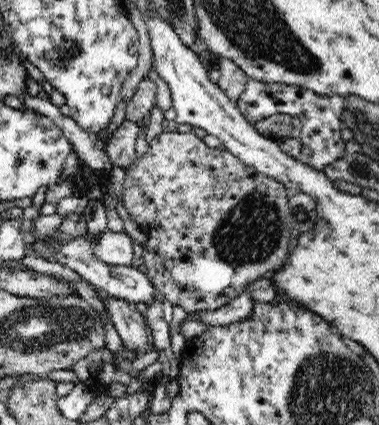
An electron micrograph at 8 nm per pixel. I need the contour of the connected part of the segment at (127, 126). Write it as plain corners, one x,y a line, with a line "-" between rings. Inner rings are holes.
124,120
112,133
105,152
109,155
114,166
128,168
132,161
135,161
136,150
134,143
138,137
139,126
136,122

